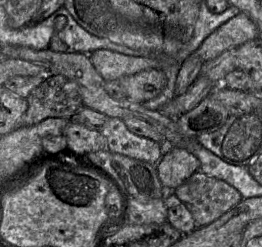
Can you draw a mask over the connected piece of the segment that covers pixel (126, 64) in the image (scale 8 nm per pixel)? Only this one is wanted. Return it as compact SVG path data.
M104 49L92 52L90 60L105 82L117 81L146 69L160 70L160 62L151 57L129 56Z

